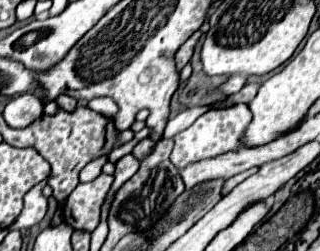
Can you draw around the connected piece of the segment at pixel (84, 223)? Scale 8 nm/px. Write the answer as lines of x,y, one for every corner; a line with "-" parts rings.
101,173
97,179
89,183
79,183
73,193
67,197
67,203
63,207
65,223
73,229
85,229
93,231
99,223
101,205
105,201
105,195
113,183
113,175

